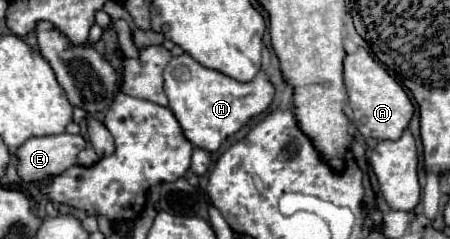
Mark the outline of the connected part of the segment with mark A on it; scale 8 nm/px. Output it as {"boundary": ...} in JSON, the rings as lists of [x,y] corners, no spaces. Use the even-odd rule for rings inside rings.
{"boundary":[[[360,47],[356,53],[344,57],[344,85],[354,125],[364,137],[374,137],[374,139],[402,137],[404,129],[408,127],[414,115],[414,105],[406,95],[406,91],[396,83],[394,76],[390,75],[386,67],[374,59],[366,49]]]}

